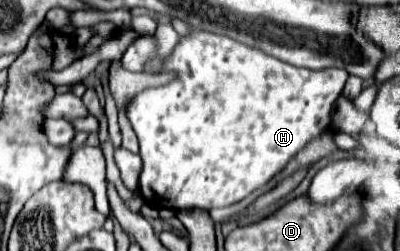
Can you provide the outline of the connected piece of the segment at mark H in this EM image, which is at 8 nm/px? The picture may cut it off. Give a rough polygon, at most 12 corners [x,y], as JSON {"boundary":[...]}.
{"boundary":[[197,28],[125,106],[157,210],[223,208],[349,78]]}

